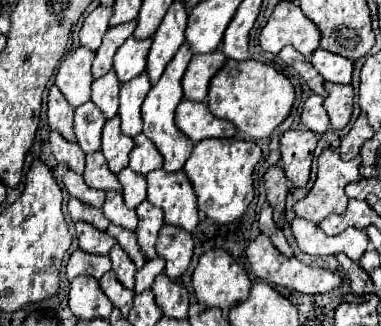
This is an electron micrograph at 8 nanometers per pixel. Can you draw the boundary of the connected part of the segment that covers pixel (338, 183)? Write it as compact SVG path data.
M324 150L324 152L320 154L320 158L318 158L316 184L314 184L314 188L310 190L310 194L294 206L296 216L298 216L298 218L304 218L304 220L310 220L310 222L314 222L314 224L320 224L328 214L342 214L342 212L346 210L346 204L348 204L348 198L346 198L346 194L344 194L346 184L362 180L358 168L360 168L360 158L354 158L354 160L348 160L348 162L346 162L346 160L340 158L338 152L334 152L334 150Z

